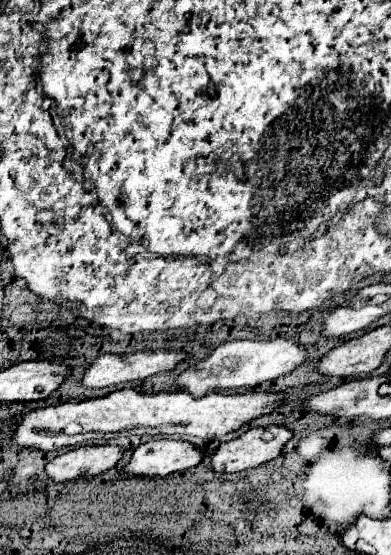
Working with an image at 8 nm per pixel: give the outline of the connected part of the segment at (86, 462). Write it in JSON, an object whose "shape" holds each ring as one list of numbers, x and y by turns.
{"shape":[[83,446,57,456,45,466,45,472,55,482,67,482,81,476,99,476,111,470,123,458,119,446]]}

